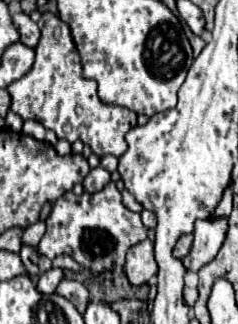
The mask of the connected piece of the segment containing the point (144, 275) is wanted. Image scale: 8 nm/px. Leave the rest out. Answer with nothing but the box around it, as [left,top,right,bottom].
[125,240,157,286]

